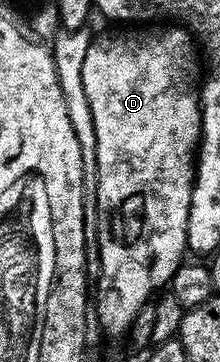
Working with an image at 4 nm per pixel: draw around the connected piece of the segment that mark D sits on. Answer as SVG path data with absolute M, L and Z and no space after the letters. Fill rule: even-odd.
M141 26L136 30L125 30L122 36L96 36L90 39L87 46L87 58L83 62L83 90L87 93L87 102L91 106L91 118L95 122L95 150L97 151L97 229L99 230L99 274L95 278L97 284L97 304L95 304L95 311L99 314L99 326L102 333L106 337L121 336L123 337L130 331L130 328L136 322L136 315L139 310L143 310L145 304L150 303L152 292L160 293L161 287L168 285L172 281L173 275L177 267L183 263L187 256L187 214L191 206L191 194L193 193L193 177L195 175L195 157L199 152L199 145L201 143L201 89L199 87L203 79L203 64L199 59L199 48L195 43L195 37L192 32L180 26Z

